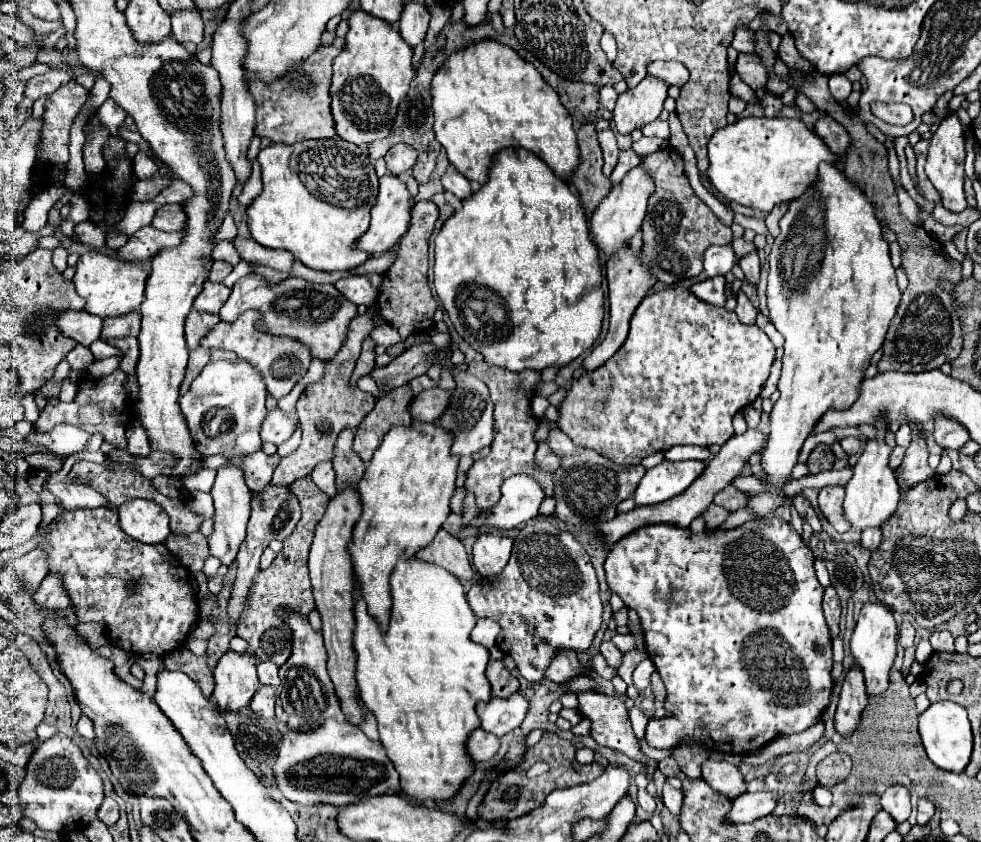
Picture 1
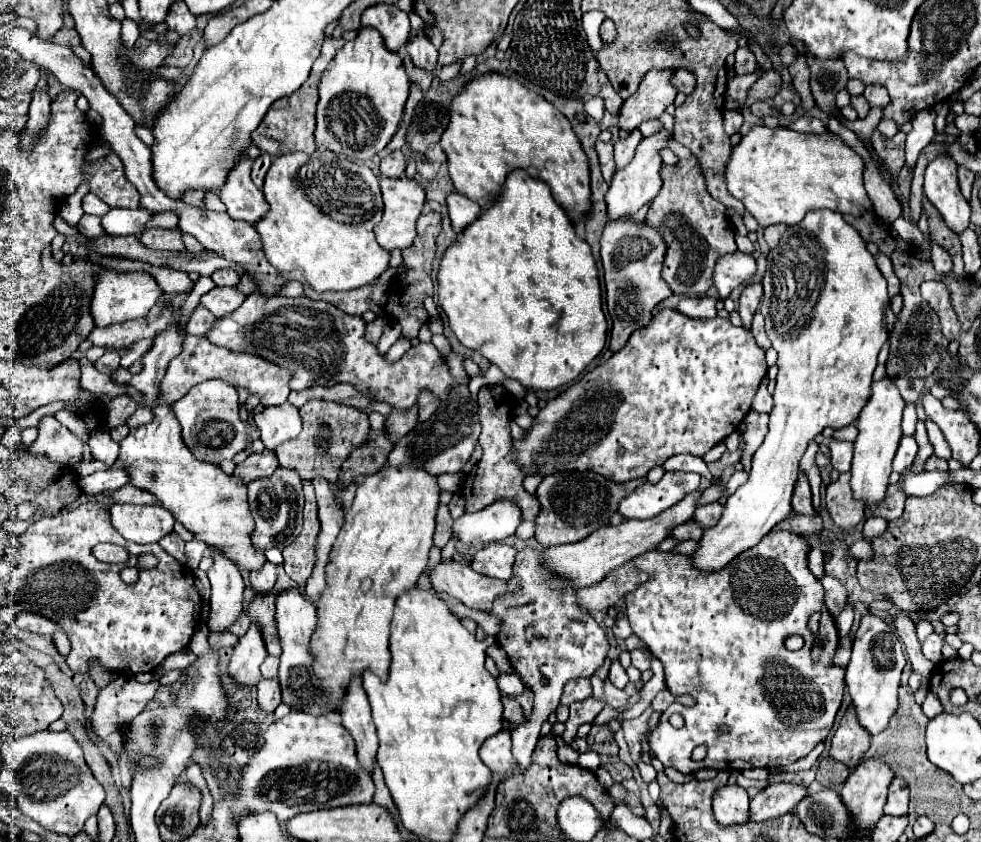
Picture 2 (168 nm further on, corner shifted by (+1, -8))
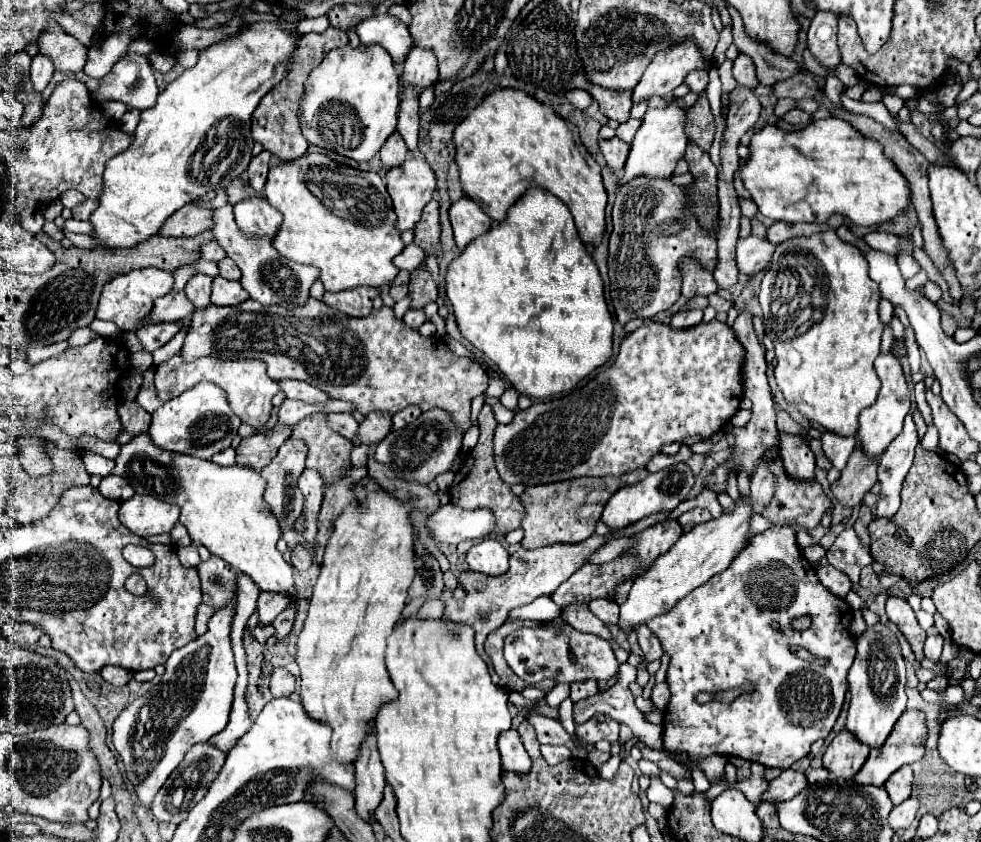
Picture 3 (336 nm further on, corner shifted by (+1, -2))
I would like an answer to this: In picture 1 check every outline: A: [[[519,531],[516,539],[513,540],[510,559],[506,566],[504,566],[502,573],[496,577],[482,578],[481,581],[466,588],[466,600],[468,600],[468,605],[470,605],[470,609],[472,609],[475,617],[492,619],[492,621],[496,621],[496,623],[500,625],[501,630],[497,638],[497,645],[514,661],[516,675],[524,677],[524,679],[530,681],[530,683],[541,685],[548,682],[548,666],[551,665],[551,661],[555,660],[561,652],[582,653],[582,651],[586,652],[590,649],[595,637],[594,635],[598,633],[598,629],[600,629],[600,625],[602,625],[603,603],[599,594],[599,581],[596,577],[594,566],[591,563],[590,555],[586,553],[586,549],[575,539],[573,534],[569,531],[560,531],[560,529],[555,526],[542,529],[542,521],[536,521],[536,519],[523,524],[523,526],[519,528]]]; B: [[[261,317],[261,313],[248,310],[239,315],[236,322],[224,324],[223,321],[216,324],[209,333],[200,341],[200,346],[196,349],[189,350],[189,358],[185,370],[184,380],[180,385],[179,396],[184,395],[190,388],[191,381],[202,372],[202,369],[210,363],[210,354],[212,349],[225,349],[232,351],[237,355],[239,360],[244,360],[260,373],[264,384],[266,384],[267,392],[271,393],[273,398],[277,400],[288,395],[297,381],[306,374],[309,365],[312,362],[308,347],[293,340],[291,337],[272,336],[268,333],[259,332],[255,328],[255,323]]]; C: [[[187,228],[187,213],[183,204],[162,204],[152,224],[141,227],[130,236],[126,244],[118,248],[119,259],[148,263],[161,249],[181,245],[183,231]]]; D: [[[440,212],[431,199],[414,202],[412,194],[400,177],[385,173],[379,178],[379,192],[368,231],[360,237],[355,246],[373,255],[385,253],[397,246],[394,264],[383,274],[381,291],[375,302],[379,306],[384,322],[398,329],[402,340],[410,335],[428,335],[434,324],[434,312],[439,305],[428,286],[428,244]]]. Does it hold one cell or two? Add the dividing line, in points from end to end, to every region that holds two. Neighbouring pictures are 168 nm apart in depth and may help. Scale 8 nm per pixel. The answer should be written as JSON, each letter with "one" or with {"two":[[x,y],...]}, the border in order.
{"A":"one","B":"one","C":{"two":[[150,224],[161,230],[182,232]]},"D":{"two":[[414,202],[410,209],[409,227],[399,239],[397,245]]}}

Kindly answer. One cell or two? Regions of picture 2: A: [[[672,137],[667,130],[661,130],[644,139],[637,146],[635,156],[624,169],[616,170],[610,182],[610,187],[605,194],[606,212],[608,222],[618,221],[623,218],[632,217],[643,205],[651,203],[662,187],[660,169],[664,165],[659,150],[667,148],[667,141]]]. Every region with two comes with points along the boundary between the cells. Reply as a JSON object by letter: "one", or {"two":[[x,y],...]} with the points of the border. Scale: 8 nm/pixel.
{"A":"one"}

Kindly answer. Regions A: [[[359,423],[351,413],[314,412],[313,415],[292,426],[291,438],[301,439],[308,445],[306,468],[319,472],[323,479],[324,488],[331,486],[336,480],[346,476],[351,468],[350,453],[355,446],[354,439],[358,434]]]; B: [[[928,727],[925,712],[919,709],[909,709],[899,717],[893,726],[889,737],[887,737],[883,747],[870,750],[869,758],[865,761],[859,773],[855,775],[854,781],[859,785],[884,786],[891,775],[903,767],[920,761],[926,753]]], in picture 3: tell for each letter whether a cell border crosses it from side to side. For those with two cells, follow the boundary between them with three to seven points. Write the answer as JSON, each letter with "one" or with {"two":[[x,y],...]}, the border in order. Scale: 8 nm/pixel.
{"A":{"two":[[326,414],[326,423],[333,430],[353,442]]},"B":"one"}

